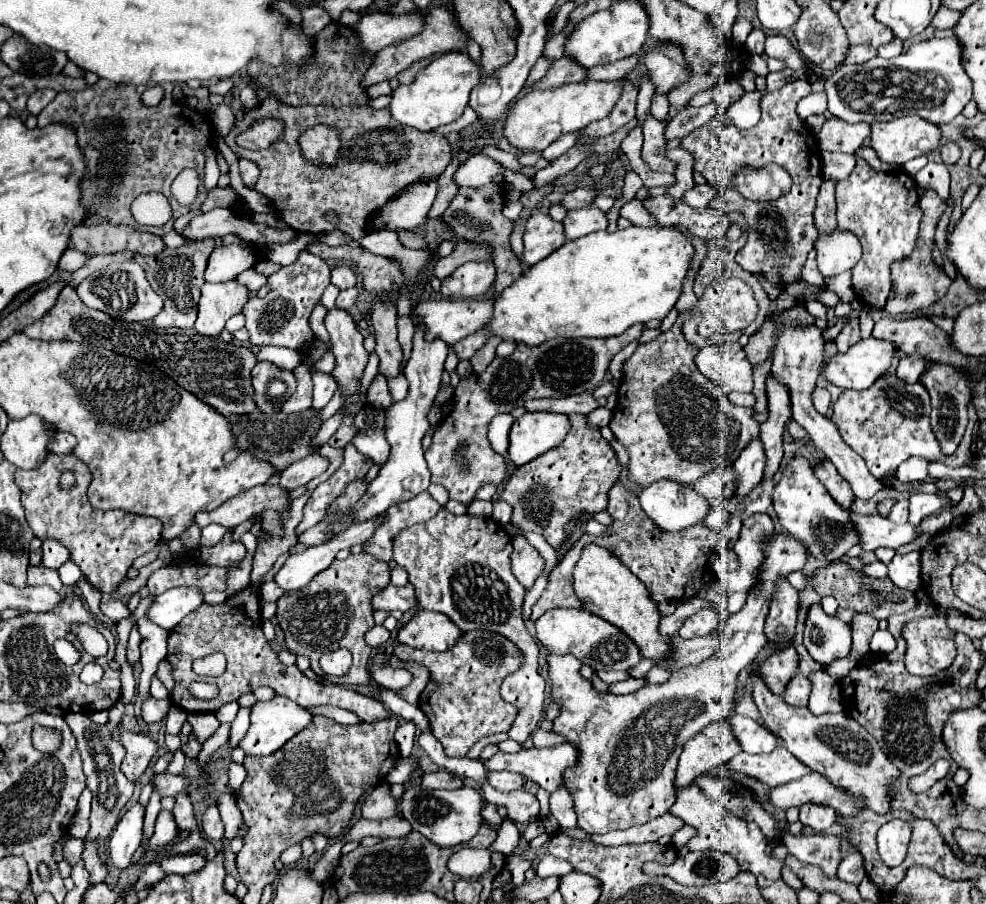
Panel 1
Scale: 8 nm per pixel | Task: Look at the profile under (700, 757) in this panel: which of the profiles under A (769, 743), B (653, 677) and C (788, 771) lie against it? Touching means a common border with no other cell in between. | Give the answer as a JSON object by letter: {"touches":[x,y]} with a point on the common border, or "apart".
{"A":{"touches":[733,736]},"B":"apart","C":{"touches":[730,760]}}

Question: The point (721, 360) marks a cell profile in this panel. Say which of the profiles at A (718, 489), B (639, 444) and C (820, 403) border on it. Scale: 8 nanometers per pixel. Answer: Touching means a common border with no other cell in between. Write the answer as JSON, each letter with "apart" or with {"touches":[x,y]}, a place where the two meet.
{"A":"apart","B":{"touches":[706,376]},"C":"apart"}

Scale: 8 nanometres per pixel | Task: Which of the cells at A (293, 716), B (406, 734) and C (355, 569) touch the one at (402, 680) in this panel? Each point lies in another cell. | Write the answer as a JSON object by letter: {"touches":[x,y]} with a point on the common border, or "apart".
{"A":"apart","B":"apart","C":{"touches":[371,676]}}

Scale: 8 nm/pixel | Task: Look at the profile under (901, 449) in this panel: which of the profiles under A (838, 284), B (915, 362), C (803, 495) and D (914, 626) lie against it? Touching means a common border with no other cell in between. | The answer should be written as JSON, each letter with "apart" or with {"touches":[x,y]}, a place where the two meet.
{"A":"apart","B":{"touches":[905,381]},"C":"apart","D":"apart"}

